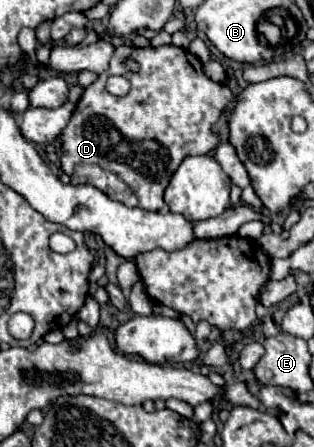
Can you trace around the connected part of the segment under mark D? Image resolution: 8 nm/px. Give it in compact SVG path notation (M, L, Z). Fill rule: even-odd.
M172 44L158 46L158 48L118 46L114 52L114 60L110 60L110 68L102 72L98 80L84 90L68 126L62 132L62 158L60 158L62 170L70 176L70 183L73 185L90 184L102 190L104 194L108 194L112 200L118 200L126 206L142 206L144 210L158 211L164 206L164 190L172 174L180 166L180 162L186 156L208 154L212 148L220 144L220 136L218 132L214 132L214 124L230 100L232 100L230 88L226 84L212 82L204 74L200 60L194 54L186 52L184 48L178 48ZM128 56L134 56L134 60L138 62L140 68L136 72L126 68ZM112 74L120 74L132 80L132 90L128 96L118 98L106 92L104 84L106 84L106 78Z

